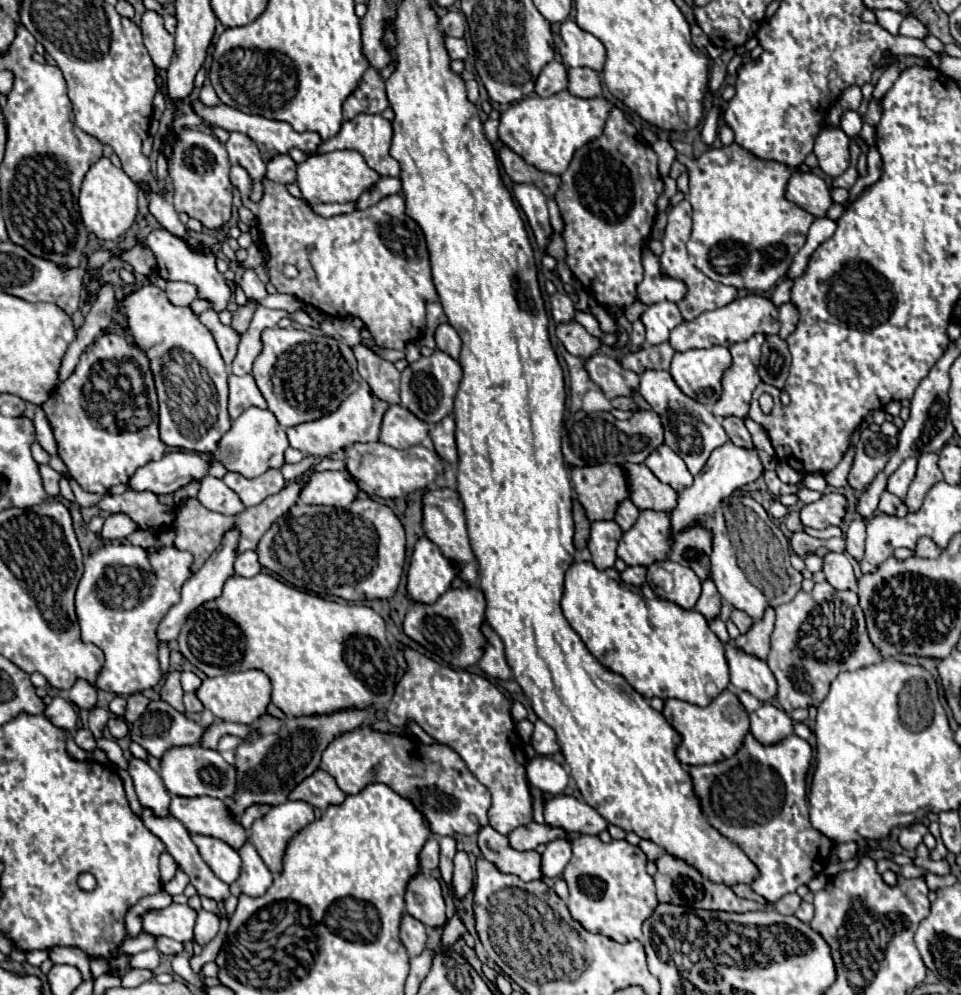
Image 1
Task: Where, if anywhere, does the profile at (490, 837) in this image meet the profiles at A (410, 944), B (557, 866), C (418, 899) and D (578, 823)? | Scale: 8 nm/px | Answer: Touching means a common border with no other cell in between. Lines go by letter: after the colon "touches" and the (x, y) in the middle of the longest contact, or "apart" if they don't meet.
A: apart
B: touches (541, 865)
C: apart
D: apart

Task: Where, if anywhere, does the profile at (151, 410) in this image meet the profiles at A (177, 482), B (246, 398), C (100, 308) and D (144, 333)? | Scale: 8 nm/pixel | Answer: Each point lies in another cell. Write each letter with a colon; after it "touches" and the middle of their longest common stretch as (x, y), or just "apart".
A: touches (146, 464)
B: apart
C: touches (81, 354)
D: touches (154, 386)

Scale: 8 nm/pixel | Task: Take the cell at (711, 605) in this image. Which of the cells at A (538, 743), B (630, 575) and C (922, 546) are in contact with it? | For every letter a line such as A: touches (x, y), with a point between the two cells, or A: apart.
A: apart
B: apart
C: apart

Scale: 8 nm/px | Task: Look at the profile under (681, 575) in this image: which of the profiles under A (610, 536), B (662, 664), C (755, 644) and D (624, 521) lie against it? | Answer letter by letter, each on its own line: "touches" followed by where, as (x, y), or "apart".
A: apart
B: touches (674, 603)
C: apart
D: apart

